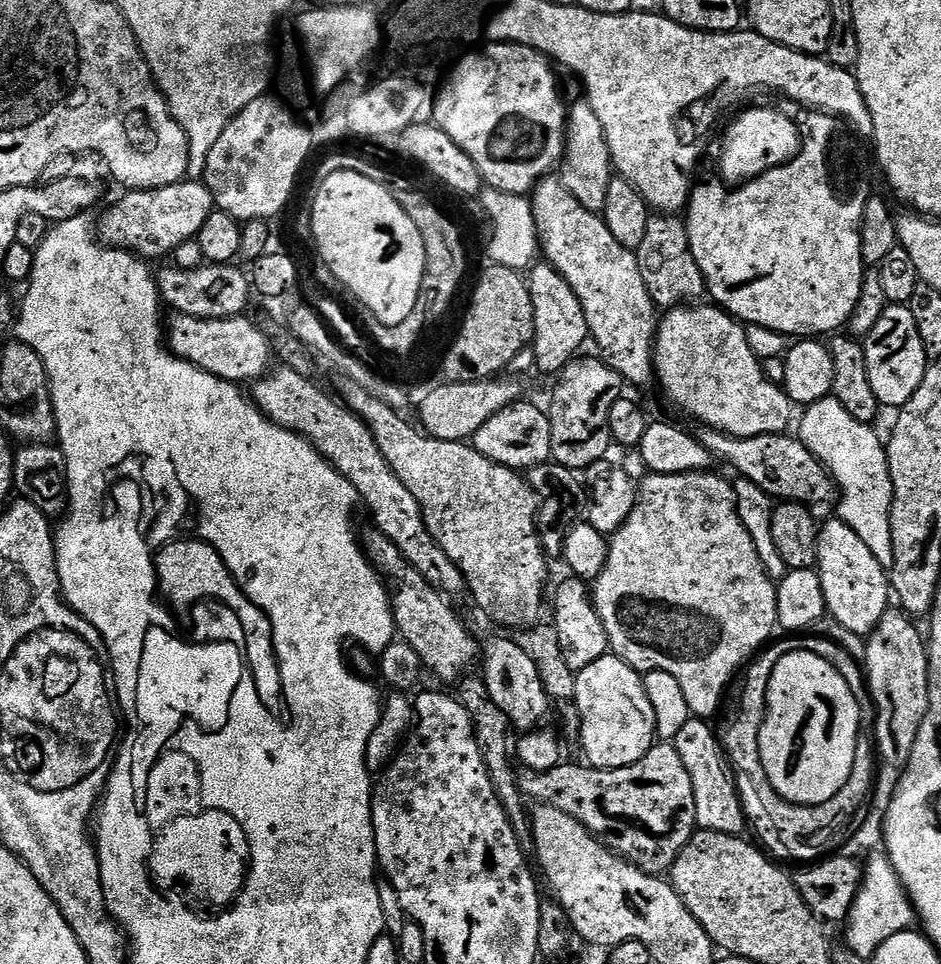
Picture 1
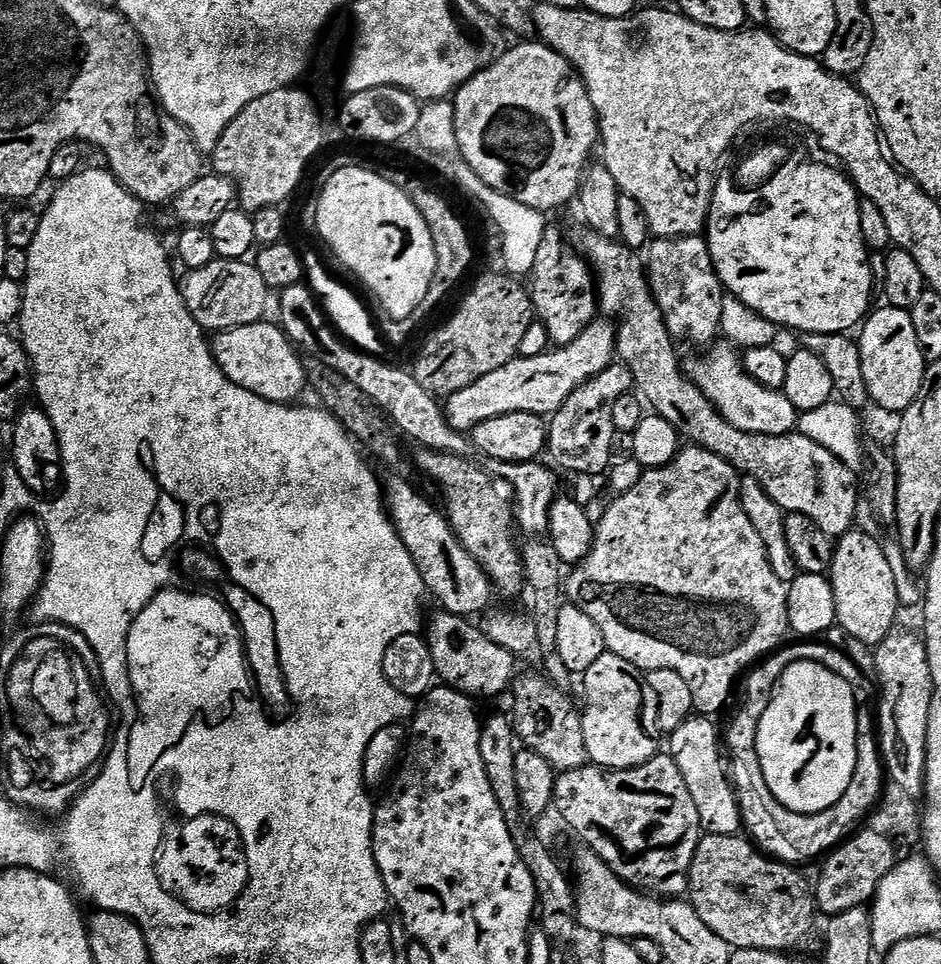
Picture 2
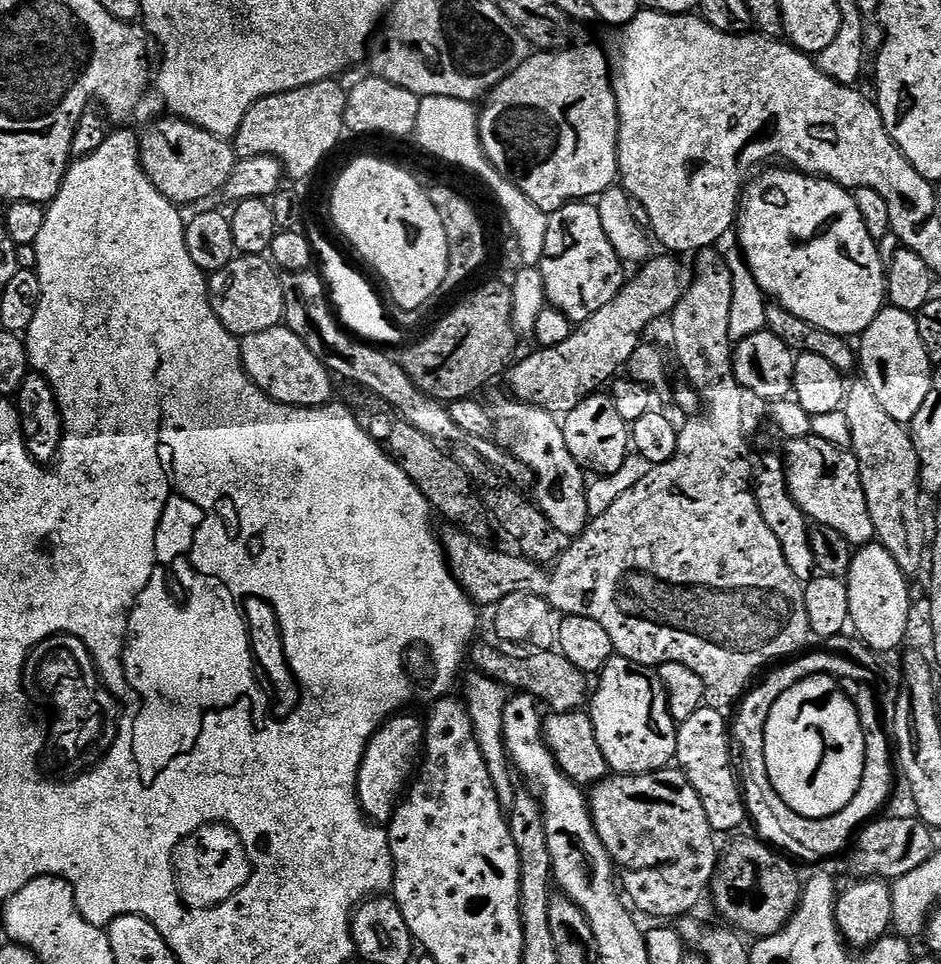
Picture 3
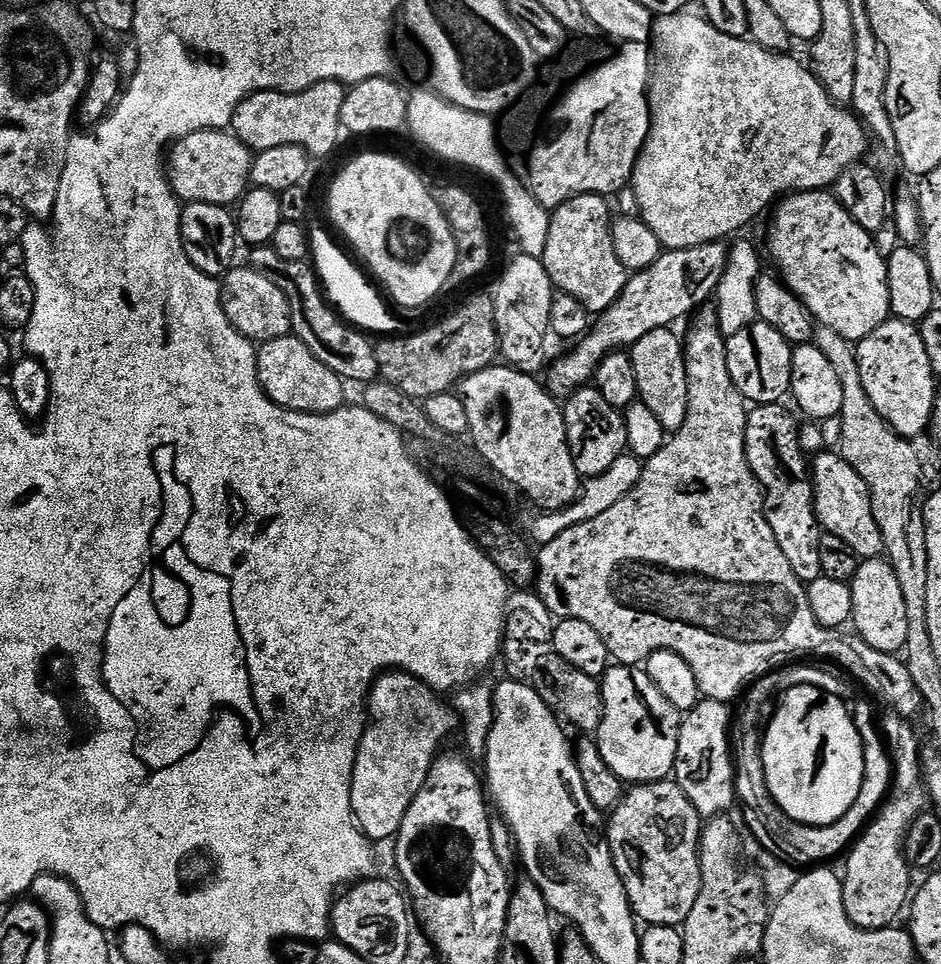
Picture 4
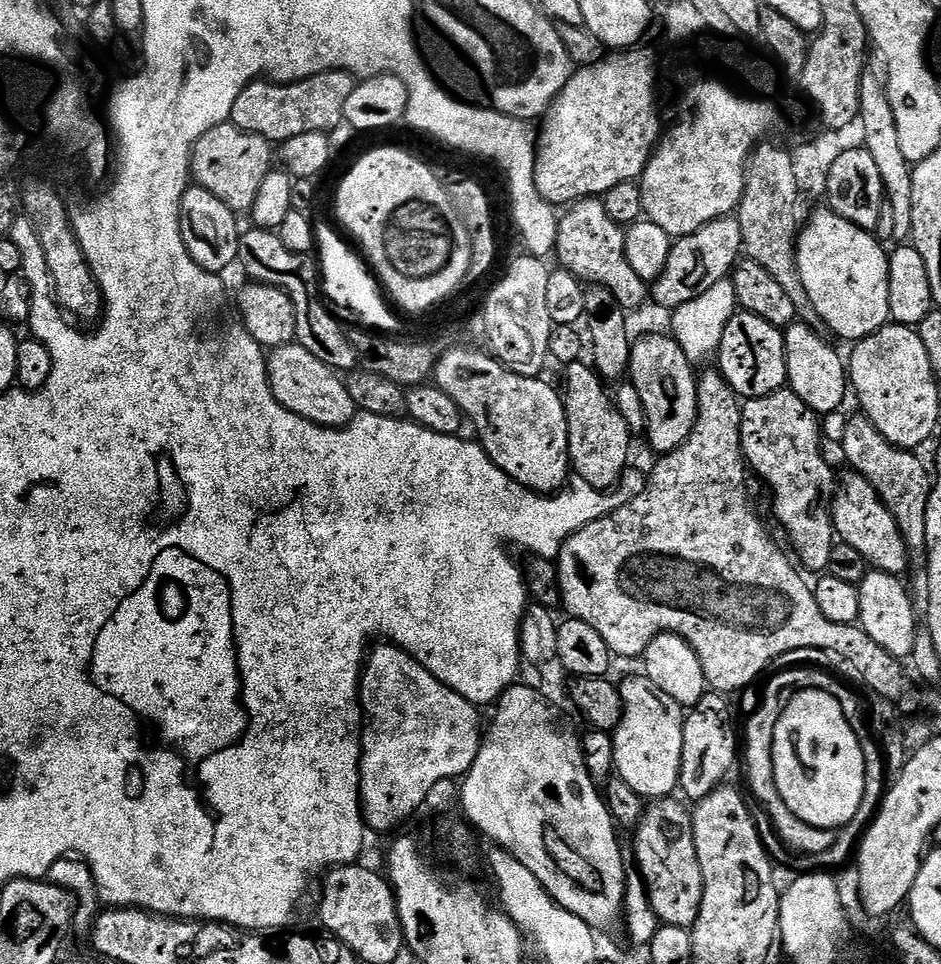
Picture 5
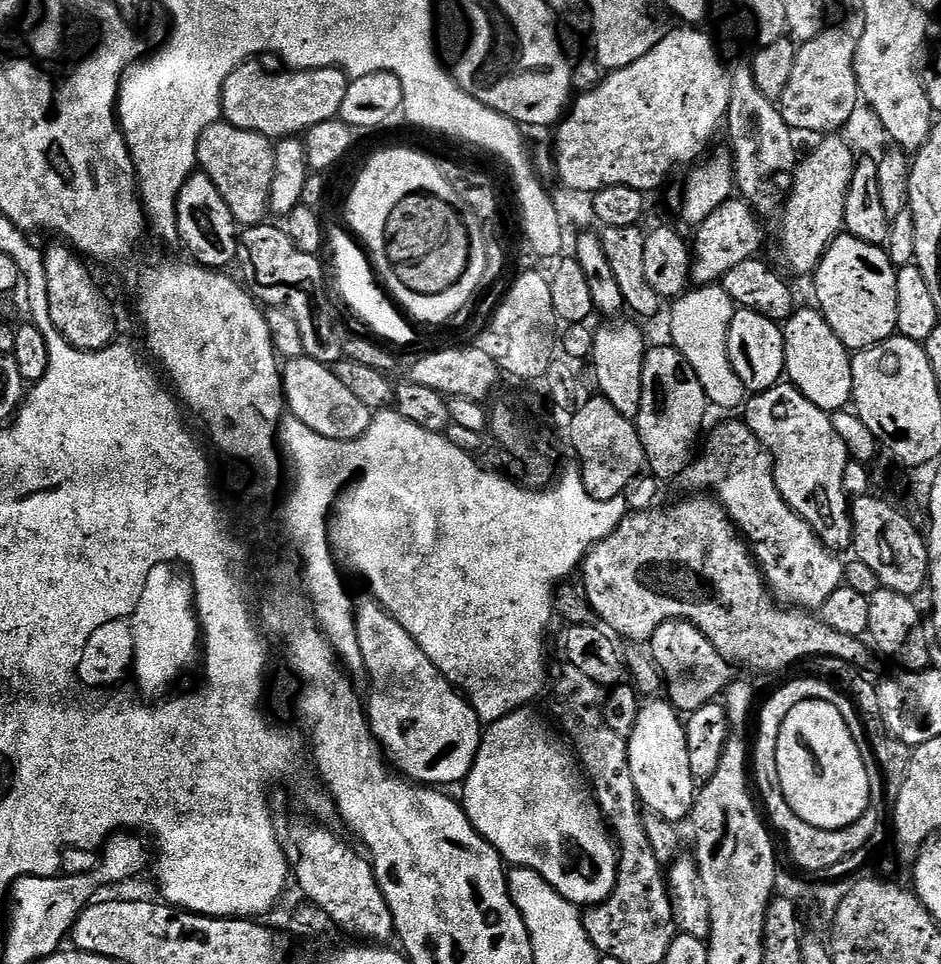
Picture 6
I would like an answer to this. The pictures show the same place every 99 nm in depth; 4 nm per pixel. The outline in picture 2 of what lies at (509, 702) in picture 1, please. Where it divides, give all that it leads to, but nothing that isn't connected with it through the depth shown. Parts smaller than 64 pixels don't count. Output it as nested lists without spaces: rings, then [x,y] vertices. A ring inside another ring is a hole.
[[[528,672],[517,675],[512,682],[510,696],[512,695],[511,719],[519,743],[527,751],[538,754],[550,762],[557,773],[569,772],[575,768],[583,768],[589,763],[584,737],[584,721],[581,713],[567,700],[565,693],[560,691],[543,675],[535,676]]]

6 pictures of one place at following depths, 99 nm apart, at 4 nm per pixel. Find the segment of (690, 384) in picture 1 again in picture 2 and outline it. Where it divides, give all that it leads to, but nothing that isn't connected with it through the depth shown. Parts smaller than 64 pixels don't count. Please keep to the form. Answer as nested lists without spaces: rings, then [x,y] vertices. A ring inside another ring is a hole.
[[[713,343],[705,351],[709,352],[705,354],[704,360],[700,356],[685,359],[682,364],[684,375],[692,380],[698,390],[719,410],[722,418],[726,418],[730,426],[738,426],[738,430],[767,436],[781,436],[797,431],[798,413],[790,398],[786,398],[783,391],[759,384],[744,368],[741,353],[731,343],[720,343]]]

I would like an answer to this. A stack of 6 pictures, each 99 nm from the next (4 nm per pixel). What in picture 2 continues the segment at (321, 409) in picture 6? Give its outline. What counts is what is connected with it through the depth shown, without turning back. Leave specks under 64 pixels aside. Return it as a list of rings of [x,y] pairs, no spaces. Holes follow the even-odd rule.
[[[268,323],[238,326],[215,333],[211,341],[212,354],[216,358],[216,366],[223,370],[230,382],[258,394],[272,404],[291,405],[306,392],[303,359],[279,323]]]

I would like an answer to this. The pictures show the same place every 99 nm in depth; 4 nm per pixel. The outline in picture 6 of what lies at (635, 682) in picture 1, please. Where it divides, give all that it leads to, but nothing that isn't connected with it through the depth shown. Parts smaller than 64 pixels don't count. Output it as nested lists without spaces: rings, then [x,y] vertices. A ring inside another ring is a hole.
[[[652,698],[641,707],[636,724],[628,733],[628,766],[641,805],[660,815],[664,822],[687,821],[696,803],[697,781],[690,770],[685,721],[664,698]]]

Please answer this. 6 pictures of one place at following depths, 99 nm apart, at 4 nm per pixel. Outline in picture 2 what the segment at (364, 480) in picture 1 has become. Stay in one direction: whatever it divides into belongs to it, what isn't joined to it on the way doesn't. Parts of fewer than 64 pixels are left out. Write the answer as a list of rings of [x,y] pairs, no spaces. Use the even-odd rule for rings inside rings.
[[[396,474],[392,481],[383,485],[382,491],[386,501],[392,525],[402,538],[406,550],[414,558],[418,570],[424,579],[424,587],[436,595],[441,609],[455,616],[476,618],[492,603],[494,585],[491,578],[484,573],[484,567],[464,549],[448,522],[448,517],[439,507],[435,508],[418,489],[407,484]]]

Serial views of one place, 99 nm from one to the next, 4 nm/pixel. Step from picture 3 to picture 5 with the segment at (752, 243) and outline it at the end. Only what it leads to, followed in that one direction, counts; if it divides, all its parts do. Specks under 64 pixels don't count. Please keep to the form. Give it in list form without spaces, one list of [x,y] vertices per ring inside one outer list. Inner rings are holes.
[[[823,211],[814,213],[808,225],[799,229],[796,237],[798,274],[825,329],[844,340],[859,342],[889,323],[892,314],[889,253],[884,252],[885,245],[873,233],[862,231],[836,212]]]

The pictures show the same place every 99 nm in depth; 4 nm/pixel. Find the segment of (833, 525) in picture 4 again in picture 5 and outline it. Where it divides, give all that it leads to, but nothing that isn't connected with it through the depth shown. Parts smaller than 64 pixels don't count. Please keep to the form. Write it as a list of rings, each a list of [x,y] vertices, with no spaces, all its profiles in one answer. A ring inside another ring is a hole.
[[[851,474],[839,485],[840,493],[831,505],[832,522],[836,535],[845,544],[849,544],[858,554],[862,554],[865,565],[878,572],[889,572],[892,576],[903,577],[908,568],[910,553],[902,530],[890,510],[880,501],[880,495],[872,483],[859,474]]]

